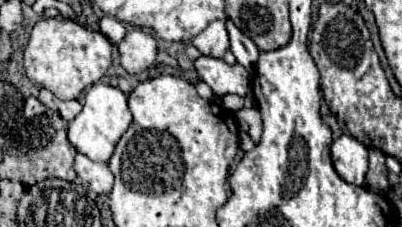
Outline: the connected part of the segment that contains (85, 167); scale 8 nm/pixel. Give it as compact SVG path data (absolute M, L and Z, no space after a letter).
M78 153L74 159L74 169L78 173L78 181L94 193L110 193L114 175L110 173L106 163L98 163Z

